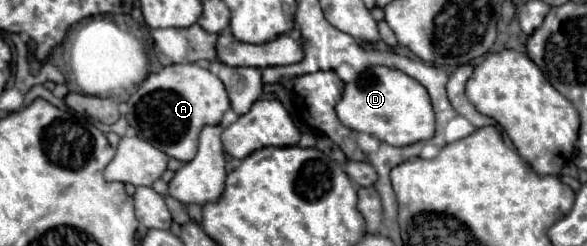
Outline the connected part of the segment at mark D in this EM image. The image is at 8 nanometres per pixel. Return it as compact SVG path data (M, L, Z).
M381 65L369 67L355 81L345 83L343 99L337 103L335 111L345 127L375 135L393 147L425 141L435 133L435 113L427 89L403 71Z

